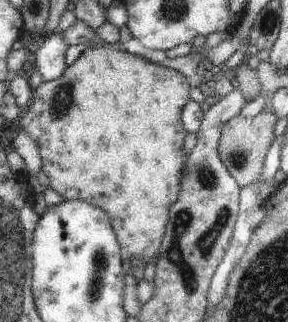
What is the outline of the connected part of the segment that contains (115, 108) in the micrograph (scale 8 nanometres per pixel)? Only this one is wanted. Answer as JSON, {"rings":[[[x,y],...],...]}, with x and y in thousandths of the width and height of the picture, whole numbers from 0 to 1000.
{"rings":[[[340,137],[302,152],[243,205],[219,220],[212,242],[177,255],[149,255],[135,273],[118,280],[118,295],[94,342],[83,345],[69,373],[69,401],[80,401],[125,444],[146,491],[146,531],[170,553],[167,578],[198,602],[219,609],[226,624],[292,621],[344,646],[354,646],[382,677],[382,699],[406,736],[424,807],[455,798],[486,801],[507,823],[521,807],[549,807],[549,783],[559,745],[576,717],[576,696],[587,677],[587,643],[622,609],[622,559],[628,559],[642,484],[653,475],[635,466],[635,435],[649,422],[642,394],[628,379],[632,342],[663,311],[656,301],[656,258],[649,239],[608,214],[563,208],[517,193],[483,171],[469,171],[455,143],[417,137]]]}

